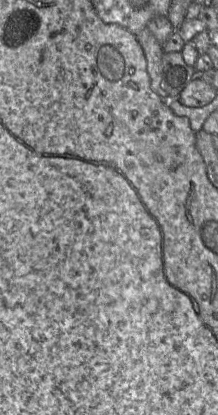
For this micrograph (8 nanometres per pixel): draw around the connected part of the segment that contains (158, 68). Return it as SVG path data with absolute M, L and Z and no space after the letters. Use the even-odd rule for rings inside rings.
M147 29L141 30L135 35L146 58L147 73L150 77L152 90L160 95L163 99L168 95L161 88L162 81L162 62L161 58L164 53L161 44Z

